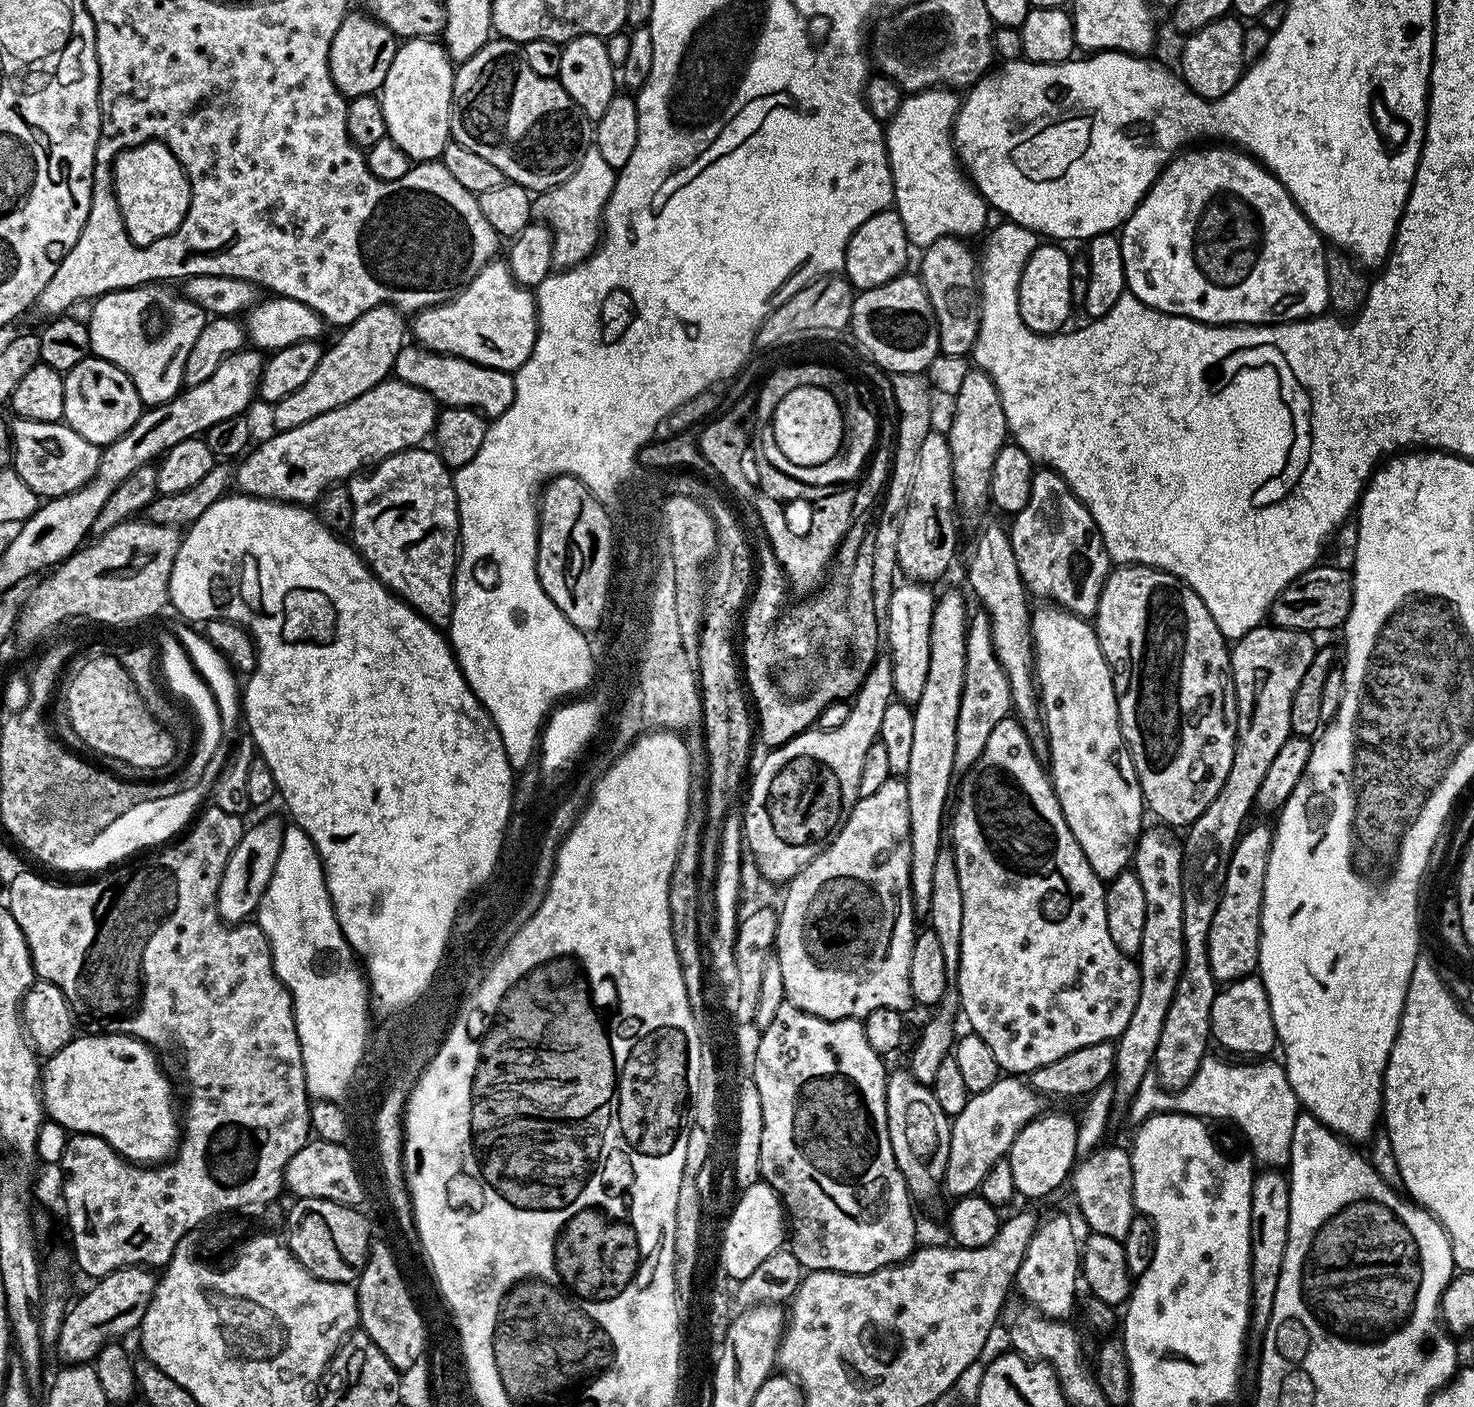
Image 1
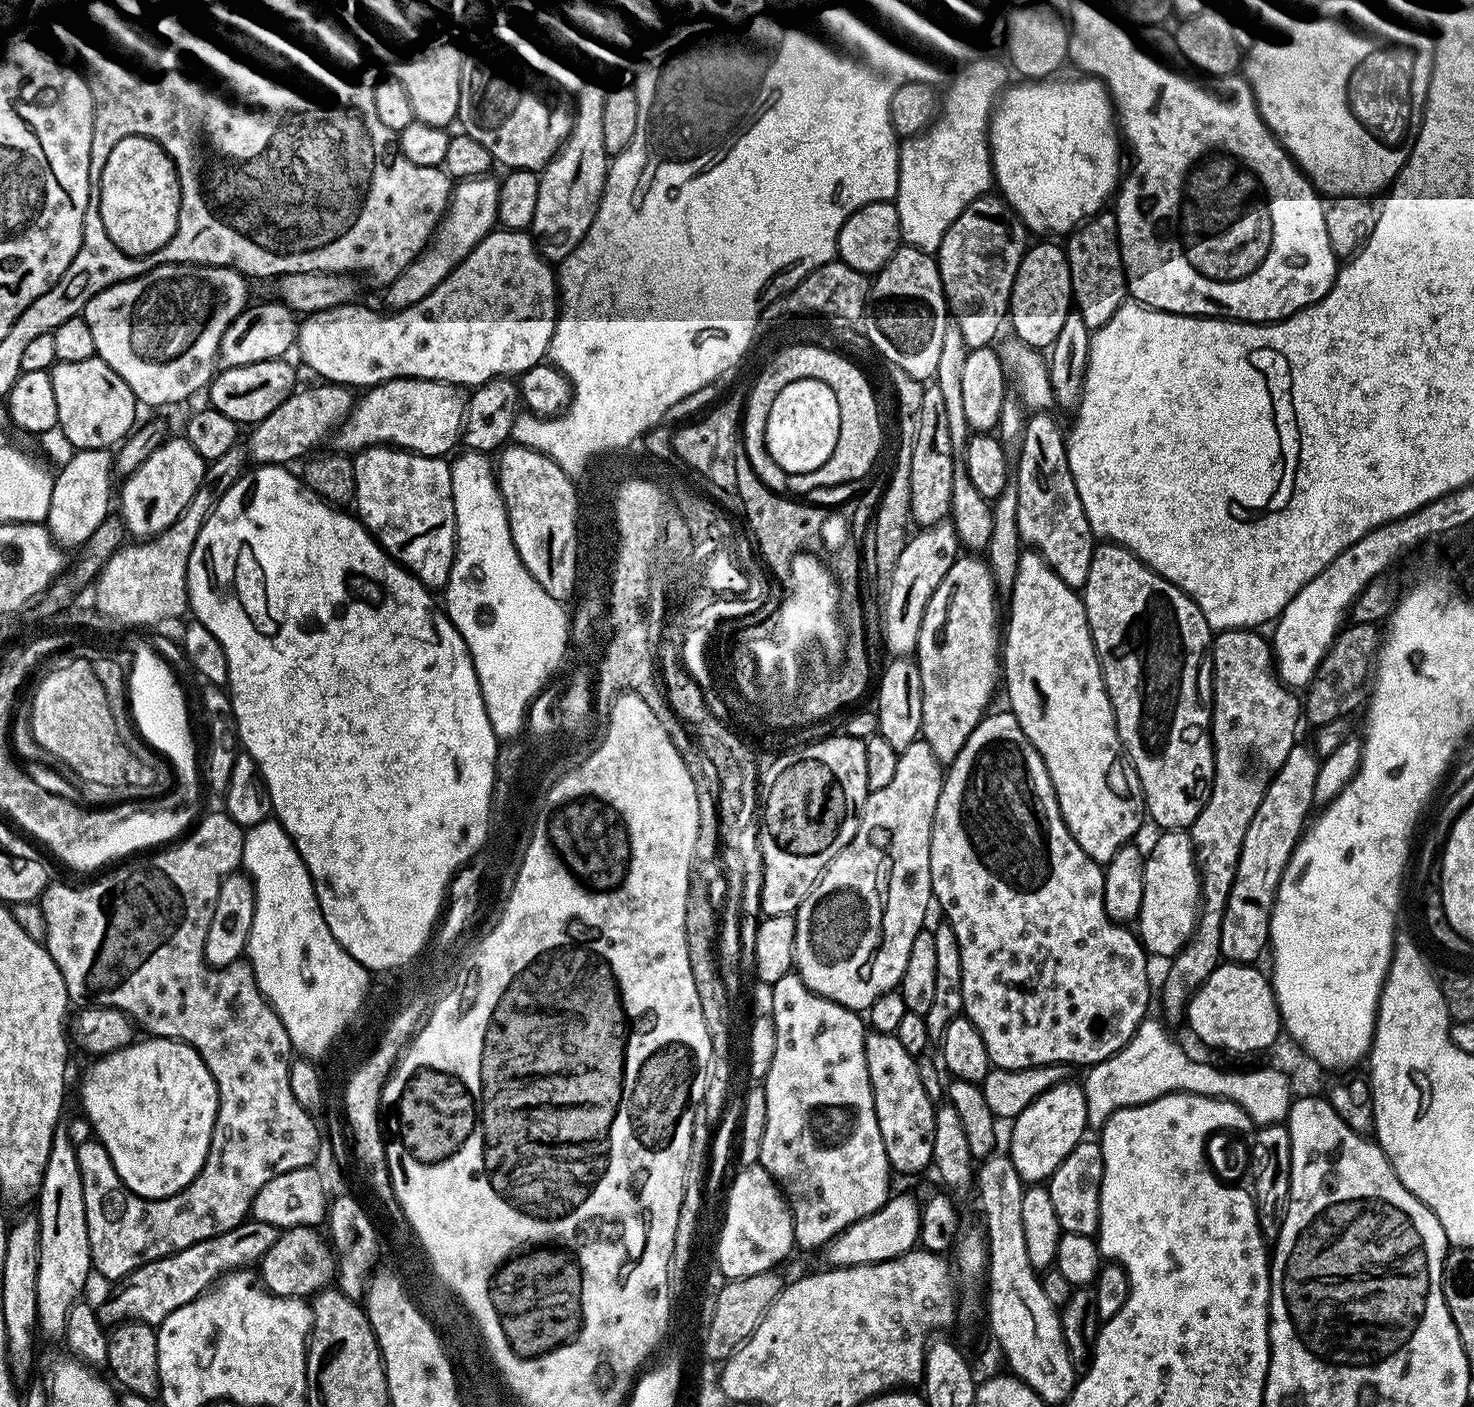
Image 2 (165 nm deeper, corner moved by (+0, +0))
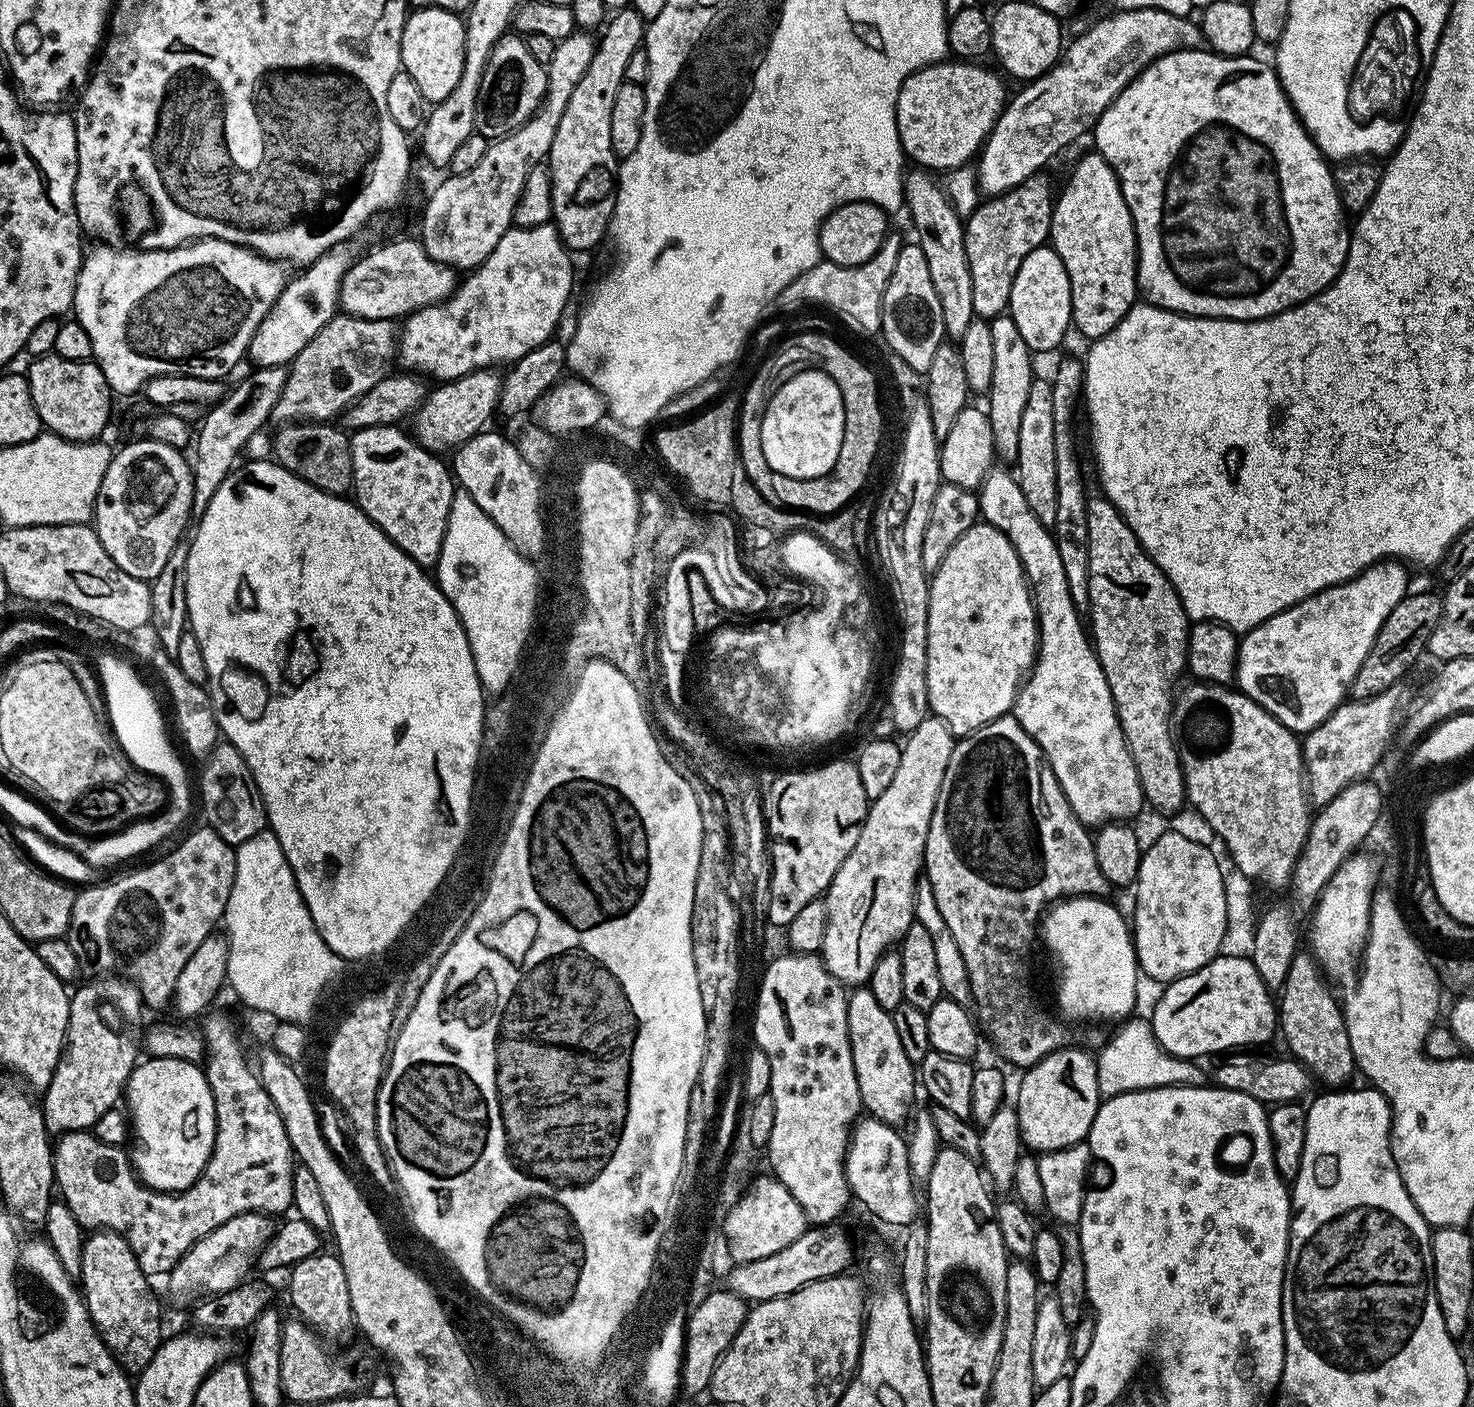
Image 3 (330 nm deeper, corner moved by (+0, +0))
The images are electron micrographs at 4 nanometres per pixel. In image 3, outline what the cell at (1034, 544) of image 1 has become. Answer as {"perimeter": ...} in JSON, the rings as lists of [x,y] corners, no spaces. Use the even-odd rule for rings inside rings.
{"perimeter":[[[1036,378],[1030,386],[1027,395],[1026,408],[1022,415],[1022,426],[1019,427],[1018,454],[1014,463],[1016,481],[1022,486],[1022,494],[1034,514],[1043,524],[1049,526],[1054,522],[1054,513],[1058,511],[1058,478],[1054,474],[1054,394],[1052,393],[1051,379]]]}

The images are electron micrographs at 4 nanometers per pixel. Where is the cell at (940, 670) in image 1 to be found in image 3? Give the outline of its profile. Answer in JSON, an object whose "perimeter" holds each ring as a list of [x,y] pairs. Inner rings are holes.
{"perimeter":[[[983,522],[970,526],[970,530],[950,546],[950,554],[946,554],[935,572],[931,573],[928,593],[928,707],[931,715],[946,722],[953,736],[963,738],[1013,711],[1021,683],[1036,663],[1040,642],[1036,605],[1032,602],[1032,589],[1028,587],[1028,578],[1010,538],[1006,538],[1002,530]]]}

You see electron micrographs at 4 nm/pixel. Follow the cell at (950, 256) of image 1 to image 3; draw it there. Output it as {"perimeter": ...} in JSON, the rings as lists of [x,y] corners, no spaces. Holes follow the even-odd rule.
{"perimeter":[[[1044,175],[1026,178],[1026,182],[1001,196],[987,197],[966,218],[966,262],[970,262],[970,278],[974,281],[974,310],[981,320],[991,321],[1008,312],[1010,290],[1014,290],[1014,278],[1018,266],[1022,266],[1022,258],[1049,239],[1054,188],[1052,192],[1052,180]]]}

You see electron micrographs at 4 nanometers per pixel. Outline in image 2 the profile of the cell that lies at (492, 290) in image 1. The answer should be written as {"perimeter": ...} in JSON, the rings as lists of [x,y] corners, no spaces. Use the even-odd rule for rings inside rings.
{"perimeter":[[[493,230],[422,302],[388,314],[392,316],[379,316],[374,309],[356,303],[309,312],[299,321],[295,351],[300,351],[305,366],[317,372],[321,381],[347,384],[356,390],[403,376],[475,386],[495,376],[519,377],[547,357],[558,315],[558,276],[527,231]]]}

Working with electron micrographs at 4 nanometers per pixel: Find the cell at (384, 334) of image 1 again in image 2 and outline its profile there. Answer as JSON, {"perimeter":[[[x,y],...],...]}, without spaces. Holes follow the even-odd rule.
{"perimeter":[[[495,175],[479,176],[477,180],[462,180],[453,187],[451,196],[448,197],[448,211],[444,213],[440,227],[436,229],[435,236],[431,237],[430,243],[419,256],[415,256],[409,264],[404,267],[402,274],[394,278],[383,289],[384,300],[389,304],[389,309],[399,310],[409,308],[430,290],[434,290],[445,280],[458,265],[497,227],[498,221],[498,192],[500,190],[499,179]]]}

